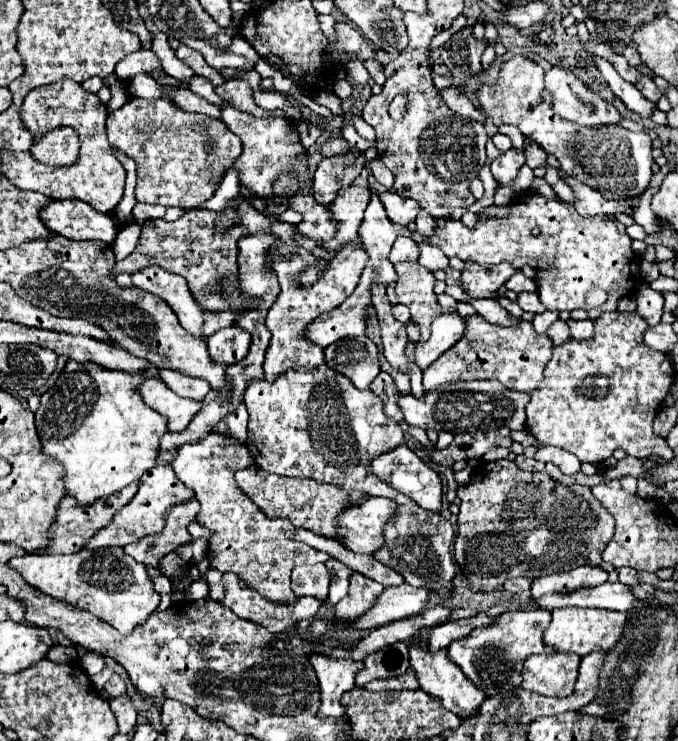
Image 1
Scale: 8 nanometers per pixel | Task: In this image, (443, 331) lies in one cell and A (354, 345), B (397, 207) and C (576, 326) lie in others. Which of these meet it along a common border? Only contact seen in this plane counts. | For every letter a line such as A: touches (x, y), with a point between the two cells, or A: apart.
A: apart
B: apart
C: apart

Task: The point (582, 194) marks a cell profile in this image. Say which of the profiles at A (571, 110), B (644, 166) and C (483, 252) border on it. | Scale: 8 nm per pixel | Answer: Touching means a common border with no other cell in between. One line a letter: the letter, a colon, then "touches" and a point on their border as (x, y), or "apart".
A: apart
B: touches (593, 188)
C: touches (589, 216)

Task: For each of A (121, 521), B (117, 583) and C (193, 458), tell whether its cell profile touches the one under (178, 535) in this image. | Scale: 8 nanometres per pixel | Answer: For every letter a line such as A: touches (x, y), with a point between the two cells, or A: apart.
A: touches (163, 526)
B: touches (133, 557)
C: touches (199, 508)

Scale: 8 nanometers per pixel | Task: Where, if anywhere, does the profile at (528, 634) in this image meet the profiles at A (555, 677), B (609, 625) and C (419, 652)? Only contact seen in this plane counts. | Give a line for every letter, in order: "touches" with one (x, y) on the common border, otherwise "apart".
A: touches (525, 660)
B: touches (545, 631)
C: touches (465, 674)

